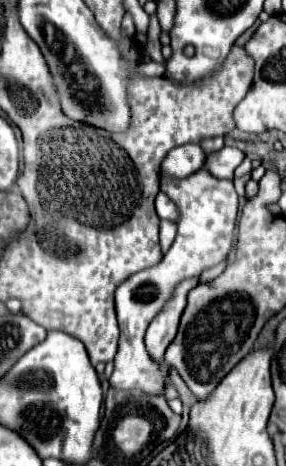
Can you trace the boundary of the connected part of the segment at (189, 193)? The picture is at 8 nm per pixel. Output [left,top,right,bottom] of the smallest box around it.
[109,165,239,395]

